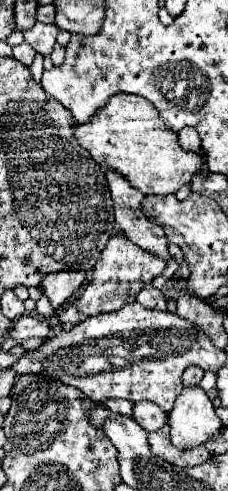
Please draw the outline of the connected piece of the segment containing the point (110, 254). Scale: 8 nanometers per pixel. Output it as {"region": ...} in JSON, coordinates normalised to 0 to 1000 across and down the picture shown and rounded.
{"region":[[[509,475],[500,483],[482,483],[456,511],[439,515],[439,523],[395,556],[395,572],[386,572],[368,597],[316,621],[254,629],[246,646],[263,650],[263,658],[298,658],[298,654],[342,658],[342,654],[368,654],[386,646],[526,629],[553,617],[579,617],[596,609],[596,597],[614,589],[632,589],[640,580],[658,580],[675,564],[711,560],[719,548],[728,548],[719,532],[702,532],[693,523],[667,523],[658,515],[632,515],[570,487],[526,483],[526,475]]]}

